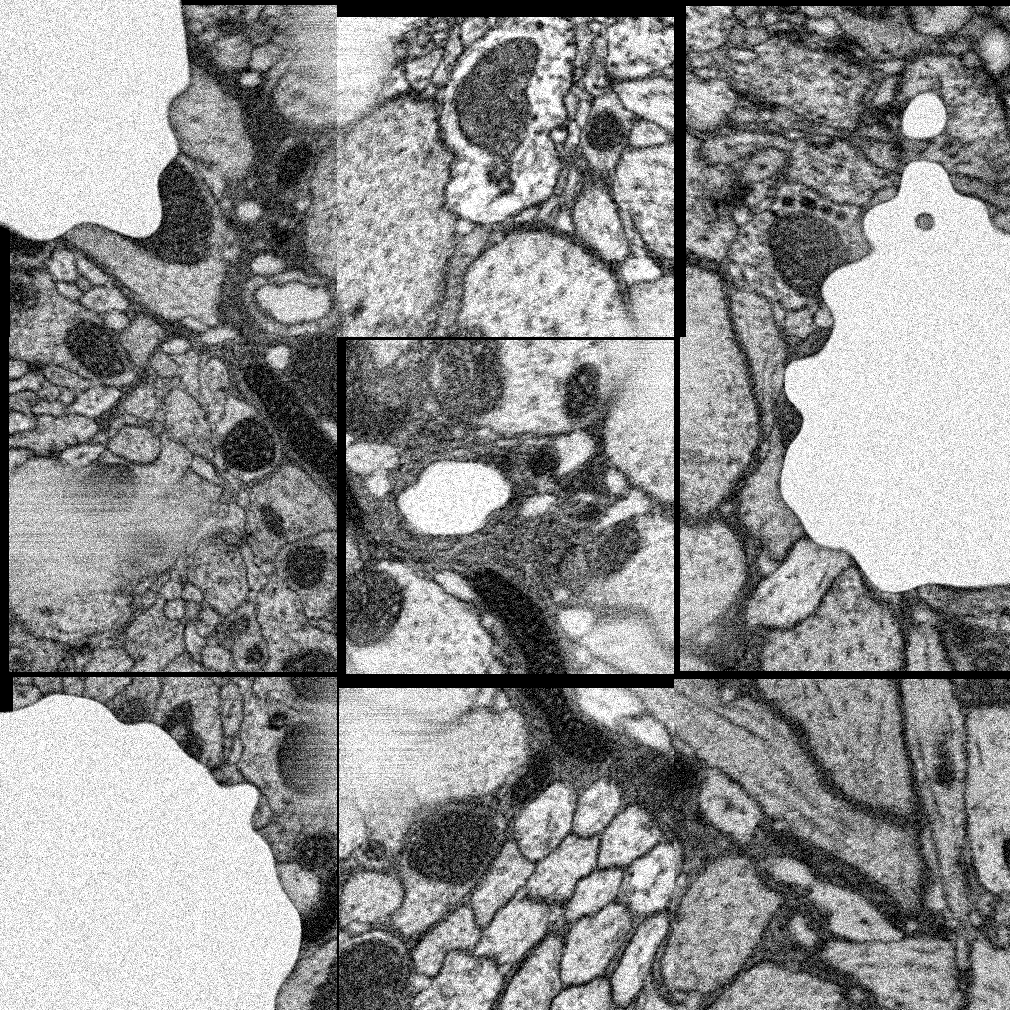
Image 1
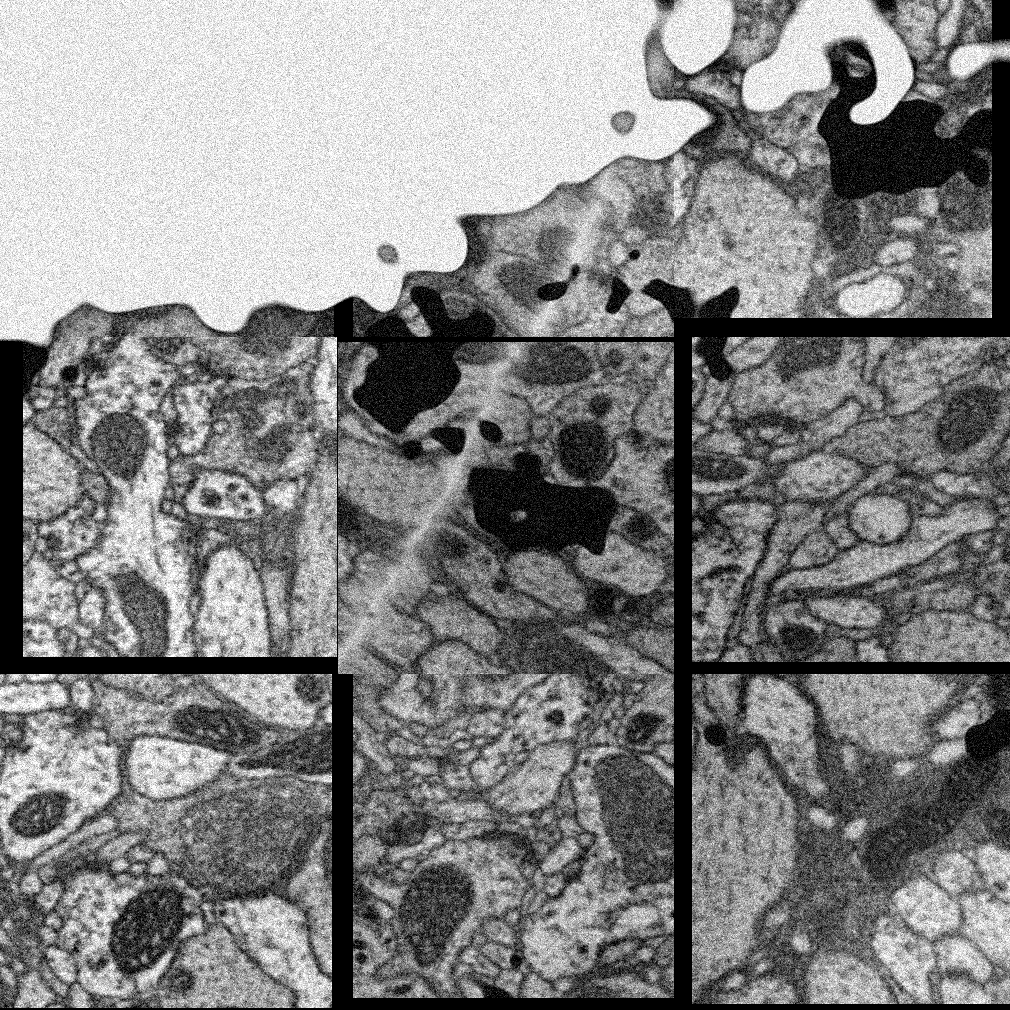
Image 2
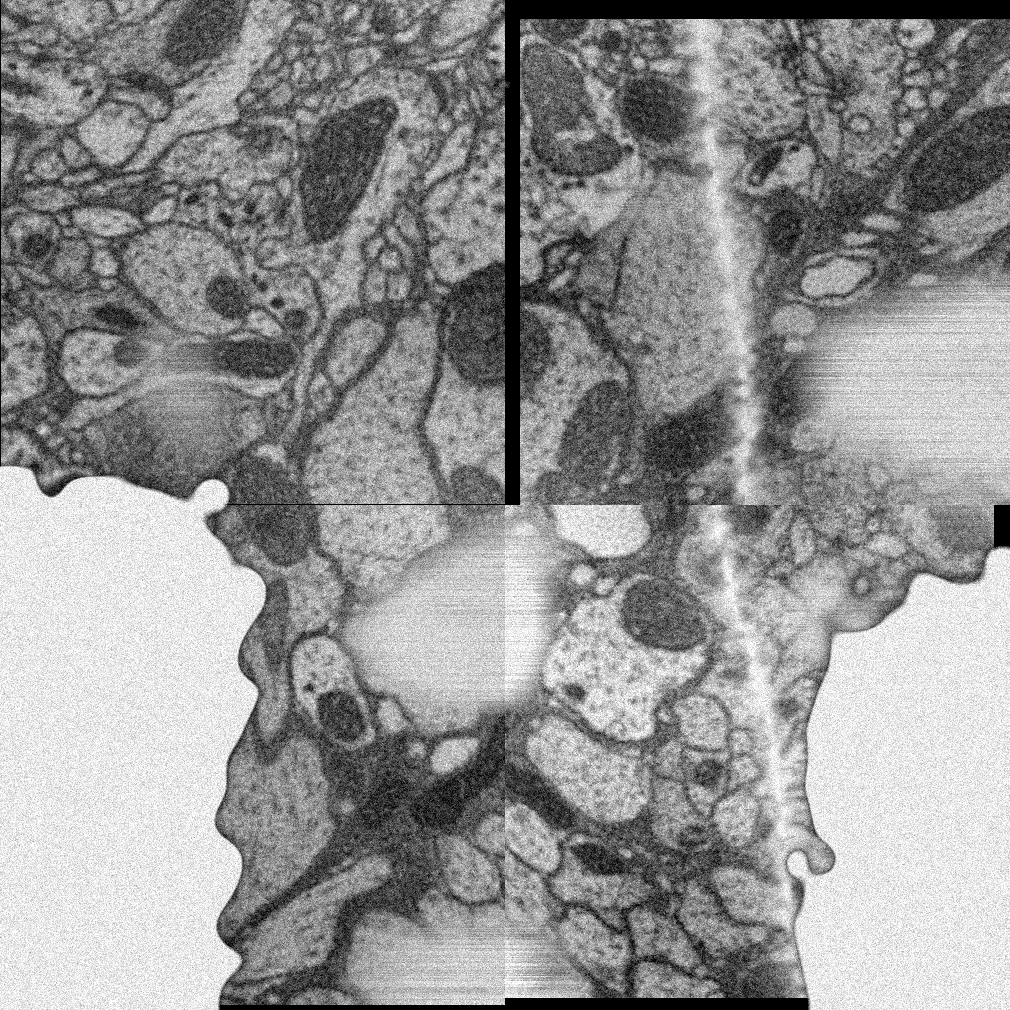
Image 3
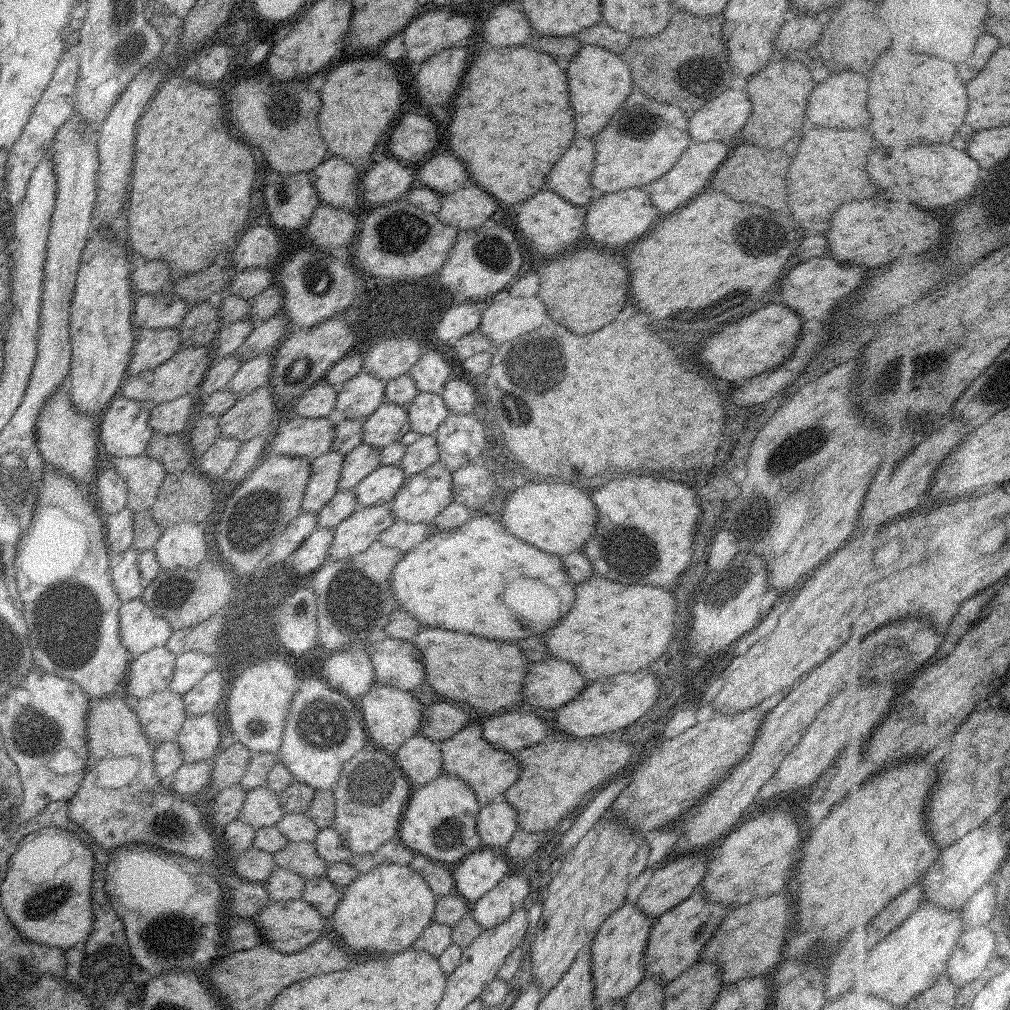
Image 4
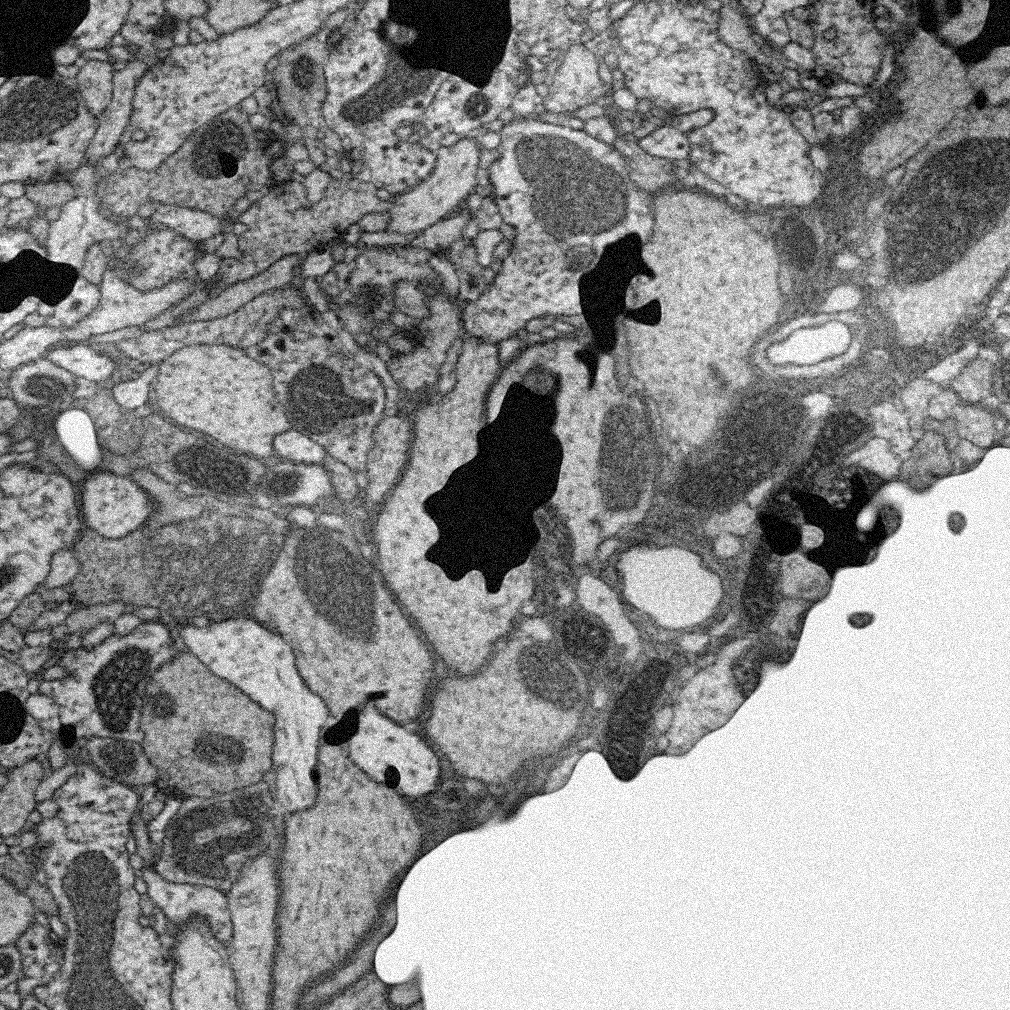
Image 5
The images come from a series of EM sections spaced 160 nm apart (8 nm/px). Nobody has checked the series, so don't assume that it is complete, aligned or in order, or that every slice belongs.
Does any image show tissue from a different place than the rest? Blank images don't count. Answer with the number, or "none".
4

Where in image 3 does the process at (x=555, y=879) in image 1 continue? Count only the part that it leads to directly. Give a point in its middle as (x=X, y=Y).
(x=521, y=894)

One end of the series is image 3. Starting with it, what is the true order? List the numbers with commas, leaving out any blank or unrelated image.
3, 2, 5, 1

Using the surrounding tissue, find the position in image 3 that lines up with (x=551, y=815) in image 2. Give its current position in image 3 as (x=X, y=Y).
(x=455, y=67)

